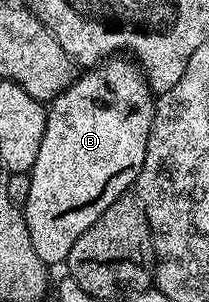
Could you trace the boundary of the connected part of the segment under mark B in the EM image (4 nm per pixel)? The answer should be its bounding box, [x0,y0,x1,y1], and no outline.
[24,56,156,268]

